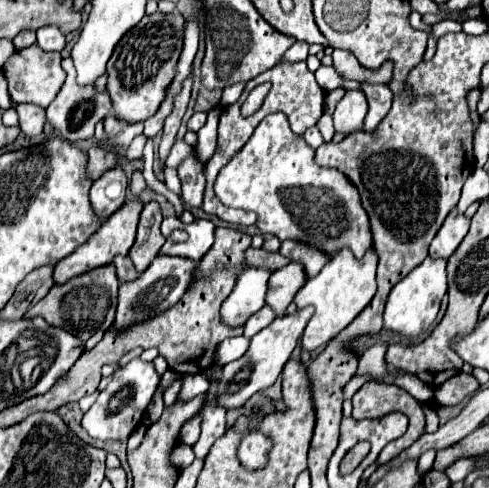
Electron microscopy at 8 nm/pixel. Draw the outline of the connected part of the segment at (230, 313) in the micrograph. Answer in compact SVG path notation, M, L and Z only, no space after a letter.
M248 266L240 274L232 294L228 296L228 300L222 306L224 324L244 326L246 320L266 304L264 298L266 298L270 274L272 274L272 270L254 268L254 266Z

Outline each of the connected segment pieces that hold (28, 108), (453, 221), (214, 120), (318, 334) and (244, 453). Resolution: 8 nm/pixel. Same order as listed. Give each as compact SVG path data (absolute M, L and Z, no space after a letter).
M18 104L16 106L18 118L20 118L20 130L26 136L38 136L42 134L44 122L46 122L46 110L34 104Z
M454 206L430 244L430 256L432 258L450 258L452 252L460 246L462 238L468 234L468 228L470 228L470 220L464 214L460 214Z
M210 110L208 112L208 122L204 124L204 128L198 132L198 144L196 144L196 154L198 160L210 160L214 150L216 150L216 138L218 138L218 110Z
M342 248L336 256L330 258L330 262L320 270L318 276L310 278L304 288L296 294L294 302L298 308L304 306L314 306L314 318L308 322L300 346L308 352L328 344L334 336L338 336L372 300L376 294L376 264L378 264L378 254L374 250L368 250L364 258L356 260L350 248Z
M254 430L240 440L238 462L244 470L262 470L268 462L268 452L272 450L272 440L262 432Z

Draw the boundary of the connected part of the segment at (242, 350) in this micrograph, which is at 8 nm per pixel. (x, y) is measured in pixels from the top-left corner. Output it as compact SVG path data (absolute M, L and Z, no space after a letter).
M236 336L236 338L228 338L224 340L218 350L216 350L216 364L228 364L228 362L234 362L238 358L242 358L246 354L250 346L250 340L244 338L244 336Z

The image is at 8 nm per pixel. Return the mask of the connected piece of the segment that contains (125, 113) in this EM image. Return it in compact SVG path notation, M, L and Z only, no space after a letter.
M154 12L150 16L144 16L140 20L140 26L134 26L128 34L124 34L124 38L116 44L112 58L108 60L108 94L118 118L124 118L126 122L140 122L158 112L176 76L182 38L184 18L180 12Z

